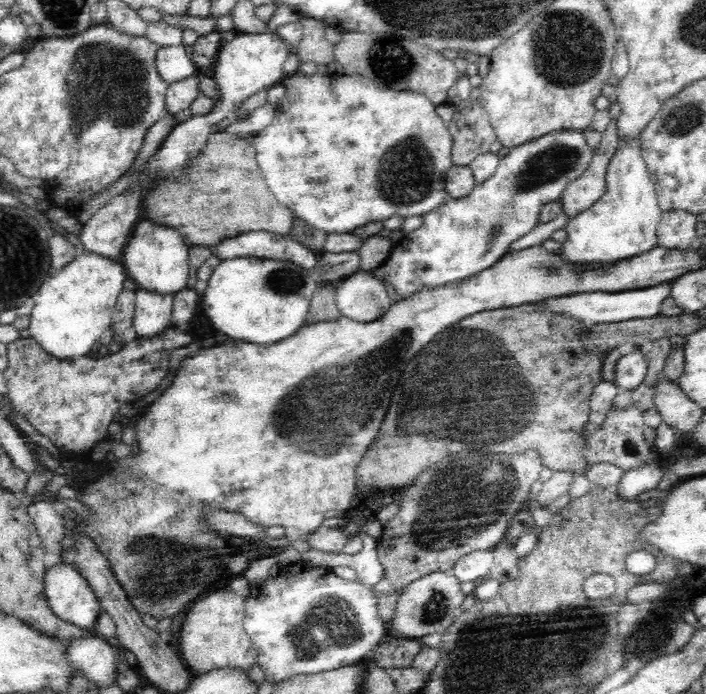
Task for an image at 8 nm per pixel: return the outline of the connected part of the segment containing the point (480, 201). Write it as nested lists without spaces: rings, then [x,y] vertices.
[[[574,130],[556,131],[540,138],[510,148],[510,152],[499,158],[499,164],[490,178],[478,183],[465,198],[447,198],[444,203],[423,214],[420,228],[403,233],[402,239],[394,245],[388,258],[372,270],[372,276],[382,281],[386,278],[401,297],[410,297],[424,288],[451,285],[473,277],[490,268],[506,256],[510,244],[539,224],[538,214],[544,205],[560,199],[566,186],[582,176],[590,166],[594,151],[586,142],[584,133]]]

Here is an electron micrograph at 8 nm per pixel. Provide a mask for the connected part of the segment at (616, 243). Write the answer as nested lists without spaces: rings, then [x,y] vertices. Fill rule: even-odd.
[[[640,137],[619,141],[607,166],[607,178],[606,194],[588,210],[573,215],[564,226],[568,237],[564,242],[564,256],[578,269],[615,264],[657,246],[657,226],[663,212],[658,206],[646,161],[642,158]]]

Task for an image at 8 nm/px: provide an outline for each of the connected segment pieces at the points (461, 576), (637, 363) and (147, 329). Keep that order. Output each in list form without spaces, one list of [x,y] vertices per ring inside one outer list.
[[[476,550],[471,554],[462,556],[450,568],[450,572],[456,575],[461,583],[479,582],[485,579],[492,570],[493,562],[494,556],[491,550]]]
[[[635,349],[617,360],[614,383],[619,390],[634,391],[644,380],[648,370],[648,358],[641,349]]]
[[[135,291],[133,336],[155,337],[156,334],[172,328],[173,302],[174,294]]]

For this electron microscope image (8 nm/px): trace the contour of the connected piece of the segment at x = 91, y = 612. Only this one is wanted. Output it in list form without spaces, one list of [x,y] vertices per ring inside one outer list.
[[[58,562],[46,570],[43,581],[45,582],[44,595],[52,612],[58,618],[64,619],[64,622],[70,622],[94,633],[98,617],[103,610],[89,582],[77,568],[72,564]]]

